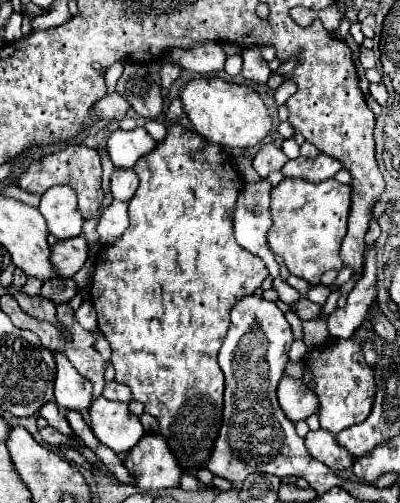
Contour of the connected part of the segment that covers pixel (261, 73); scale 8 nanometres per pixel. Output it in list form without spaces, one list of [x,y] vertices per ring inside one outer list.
[[[251,46],[243,50],[243,70],[241,70],[245,80],[251,80],[255,84],[267,84],[271,76],[269,64],[261,56],[261,48]]]

